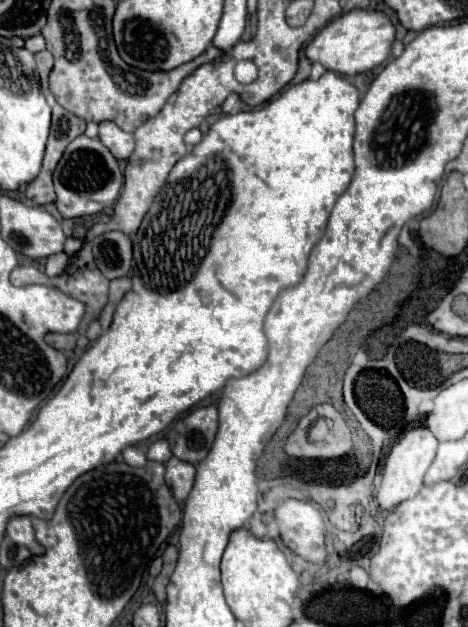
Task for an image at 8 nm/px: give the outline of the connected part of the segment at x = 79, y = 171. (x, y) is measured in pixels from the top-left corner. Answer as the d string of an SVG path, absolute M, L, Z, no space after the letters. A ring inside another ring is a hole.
M83 134L83 136L77 136L77 140L73 140L67 146L53 174L53 182L55 182L55 192L57 192L55 204L57 204L57 210L63 214L63 218L81 218L85 216L85 202L111 206L117 200L119 190L123 186L123 174L119 170L117 160L109 152L109 148L105 148L101 140L87 138Z

